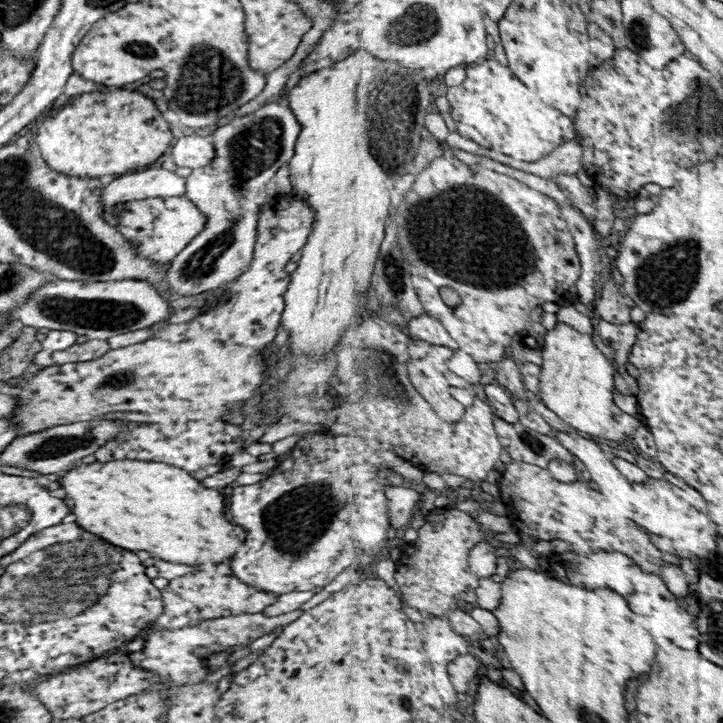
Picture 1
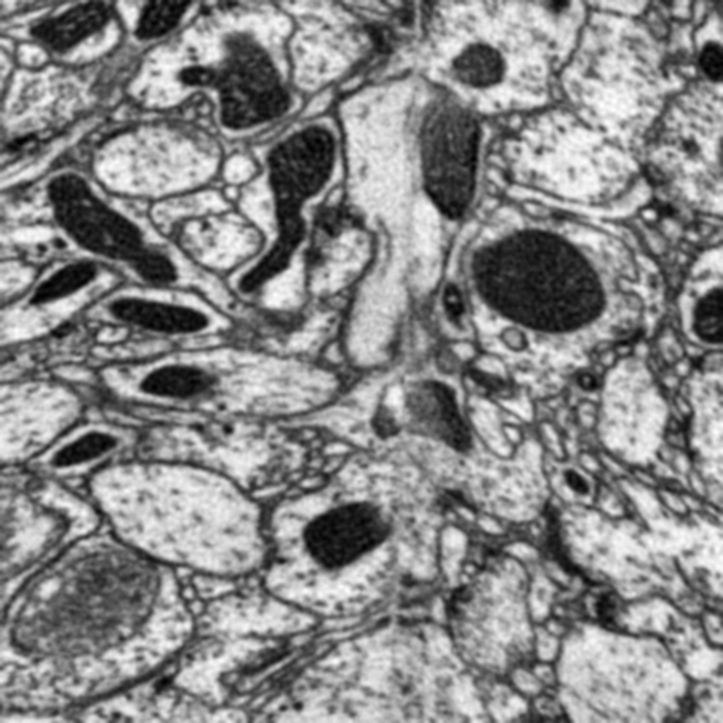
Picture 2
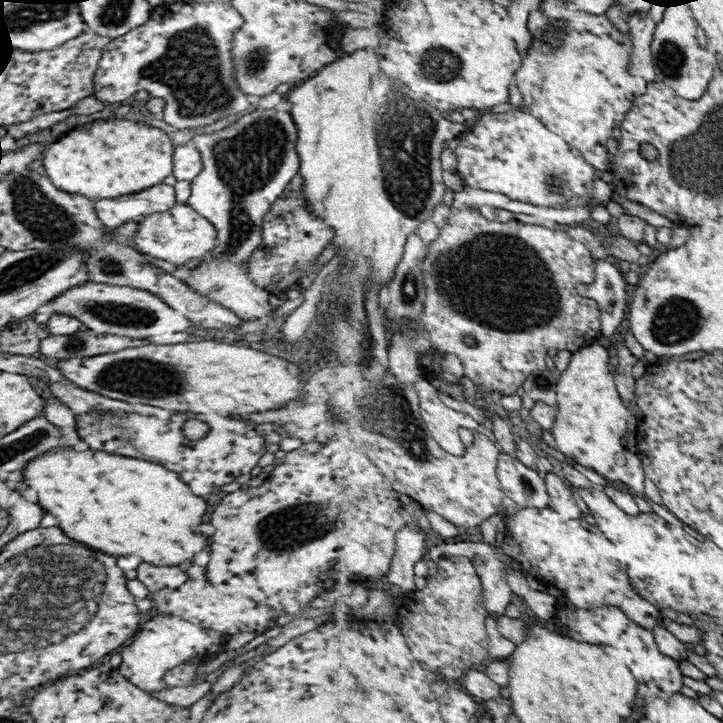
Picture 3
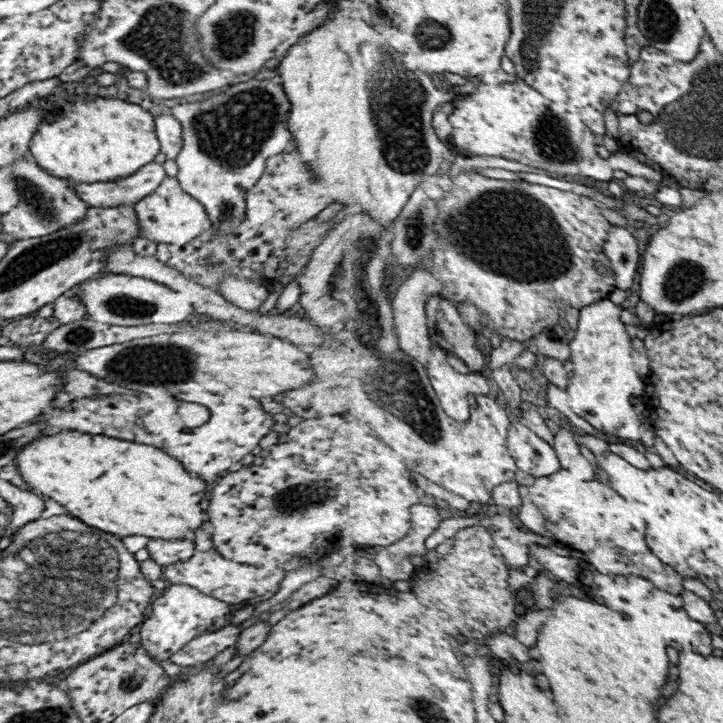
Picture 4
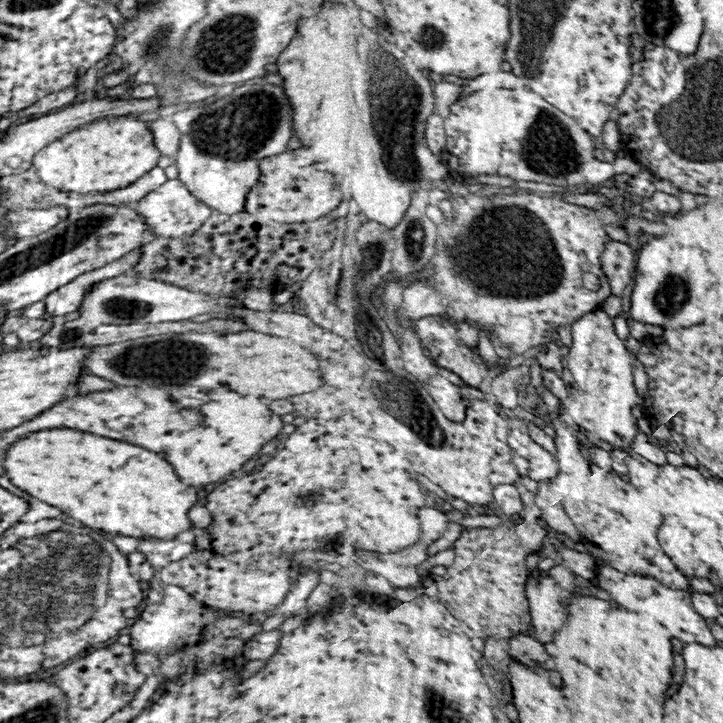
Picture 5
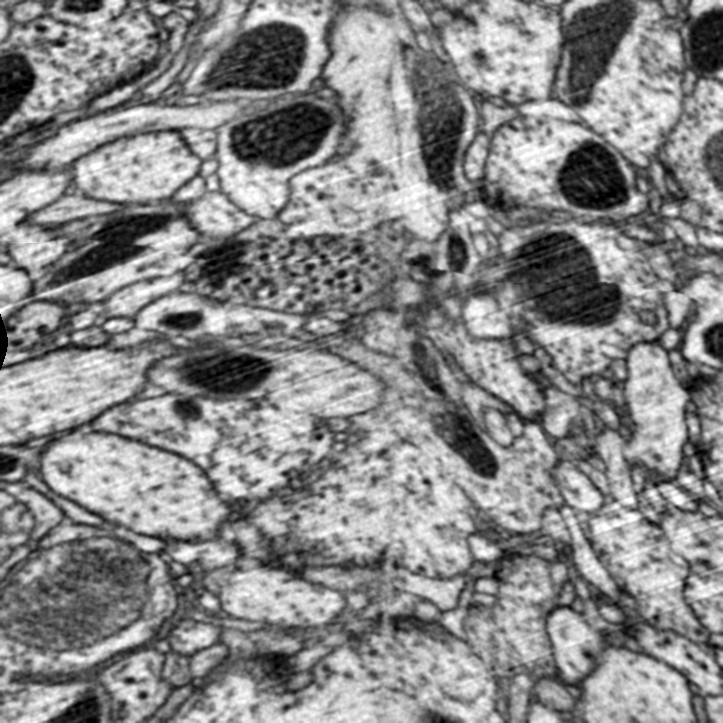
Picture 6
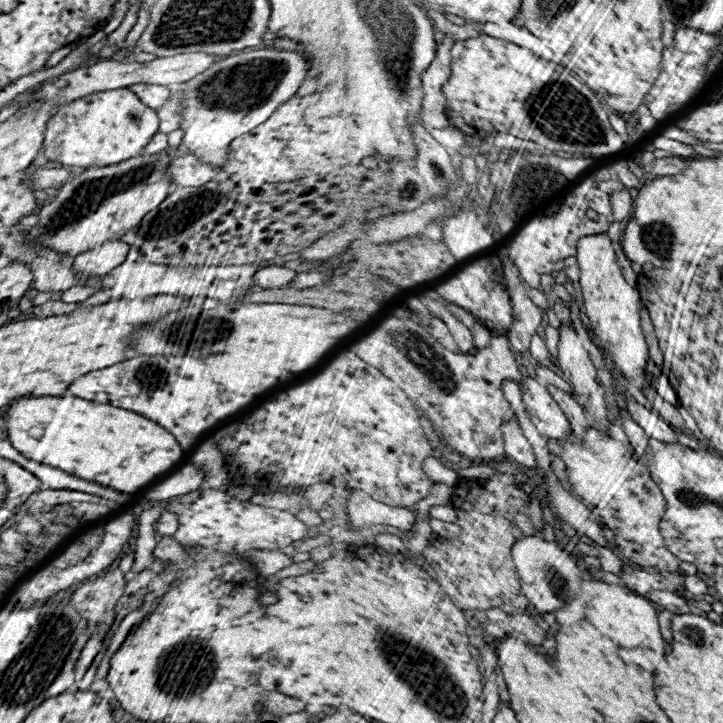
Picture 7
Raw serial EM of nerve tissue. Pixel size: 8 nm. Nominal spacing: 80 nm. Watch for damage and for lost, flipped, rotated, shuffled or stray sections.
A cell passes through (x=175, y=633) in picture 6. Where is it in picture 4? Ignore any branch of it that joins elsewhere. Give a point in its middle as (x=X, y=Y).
(x=182, y=613)

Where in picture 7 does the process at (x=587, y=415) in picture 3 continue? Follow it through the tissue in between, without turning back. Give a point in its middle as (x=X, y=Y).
(x=612, y=308)

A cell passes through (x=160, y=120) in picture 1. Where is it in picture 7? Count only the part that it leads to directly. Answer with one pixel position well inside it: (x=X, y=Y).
(x=105, y=129)

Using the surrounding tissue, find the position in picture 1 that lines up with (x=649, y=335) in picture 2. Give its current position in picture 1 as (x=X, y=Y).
(x=596, y=301)

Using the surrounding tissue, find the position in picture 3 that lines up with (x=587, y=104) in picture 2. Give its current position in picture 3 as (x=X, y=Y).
(x=539, y=105)

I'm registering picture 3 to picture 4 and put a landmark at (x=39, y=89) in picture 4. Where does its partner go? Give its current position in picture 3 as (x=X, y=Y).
(x=63, y=114)

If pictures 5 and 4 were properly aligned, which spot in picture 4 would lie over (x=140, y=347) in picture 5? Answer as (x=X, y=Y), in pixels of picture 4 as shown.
(x=145, y=348)

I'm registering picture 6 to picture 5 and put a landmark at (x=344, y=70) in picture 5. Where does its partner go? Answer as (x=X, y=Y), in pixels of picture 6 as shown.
(x=388, y=90)

